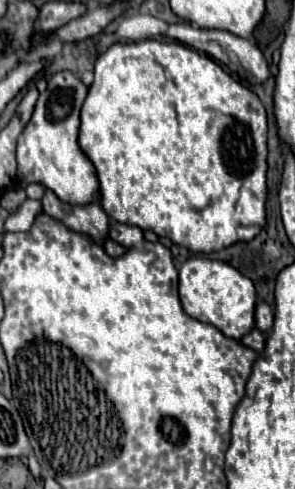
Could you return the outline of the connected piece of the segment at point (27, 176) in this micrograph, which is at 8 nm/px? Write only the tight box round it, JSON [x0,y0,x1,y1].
[17,71,99,205]

